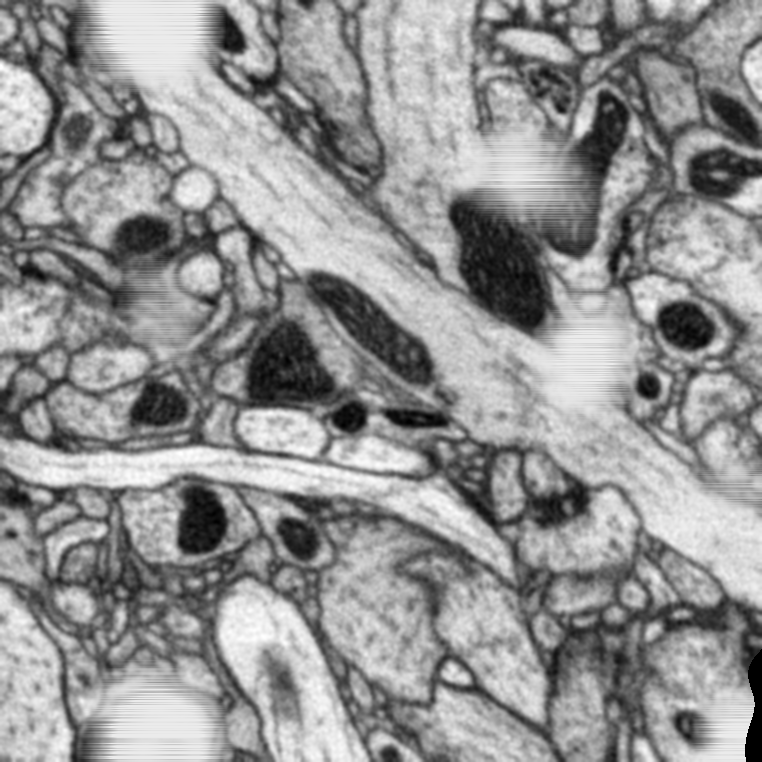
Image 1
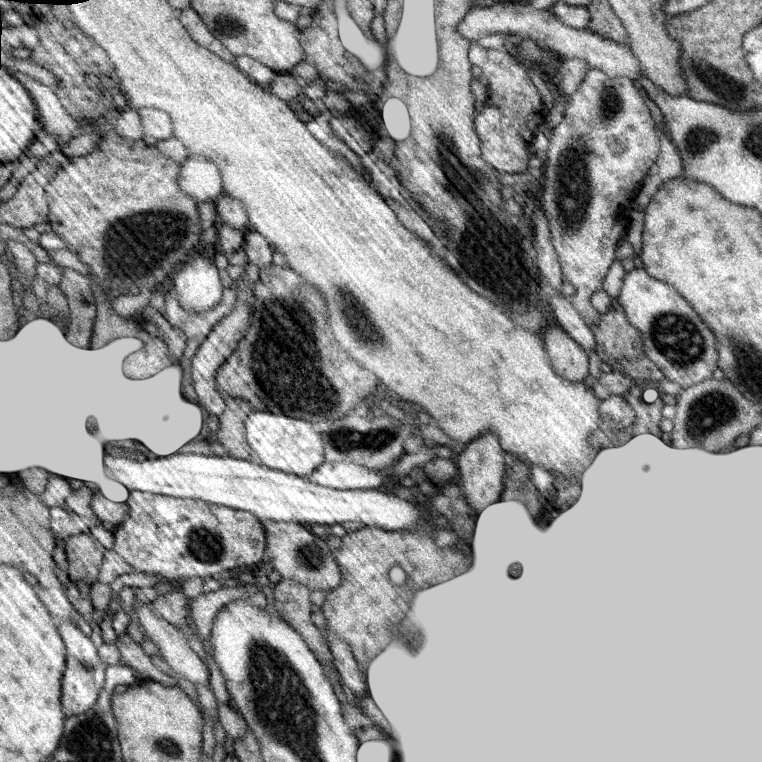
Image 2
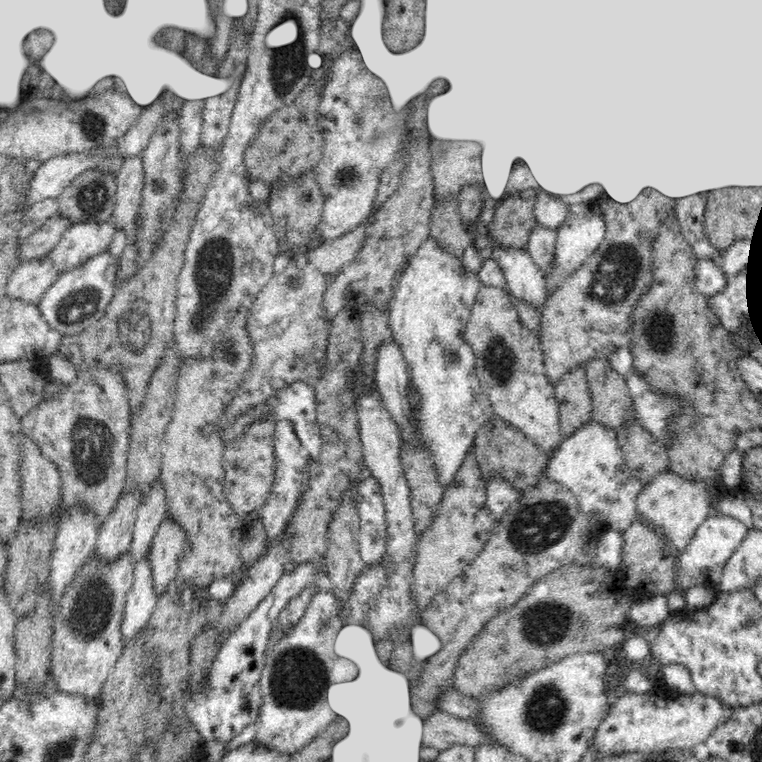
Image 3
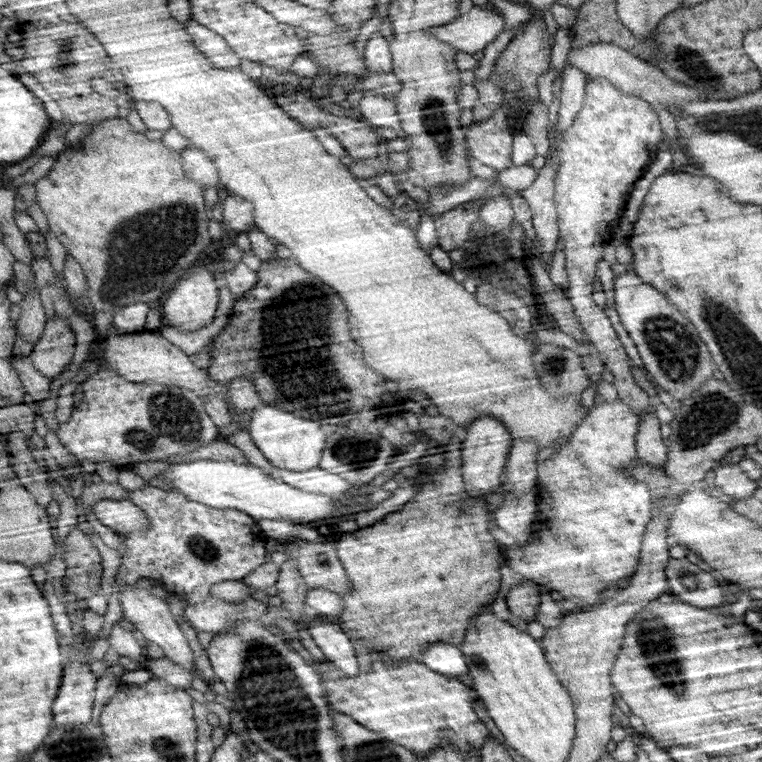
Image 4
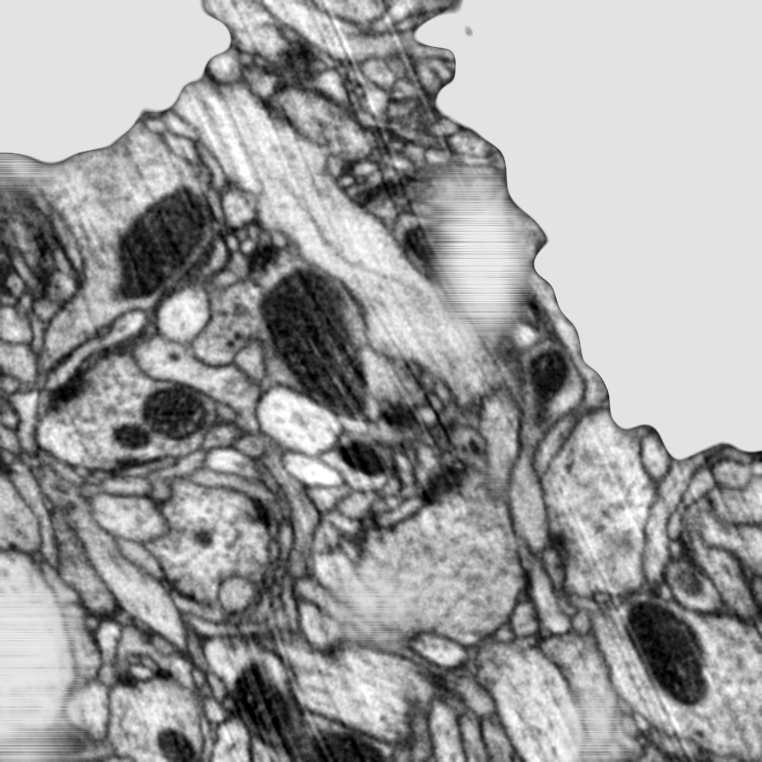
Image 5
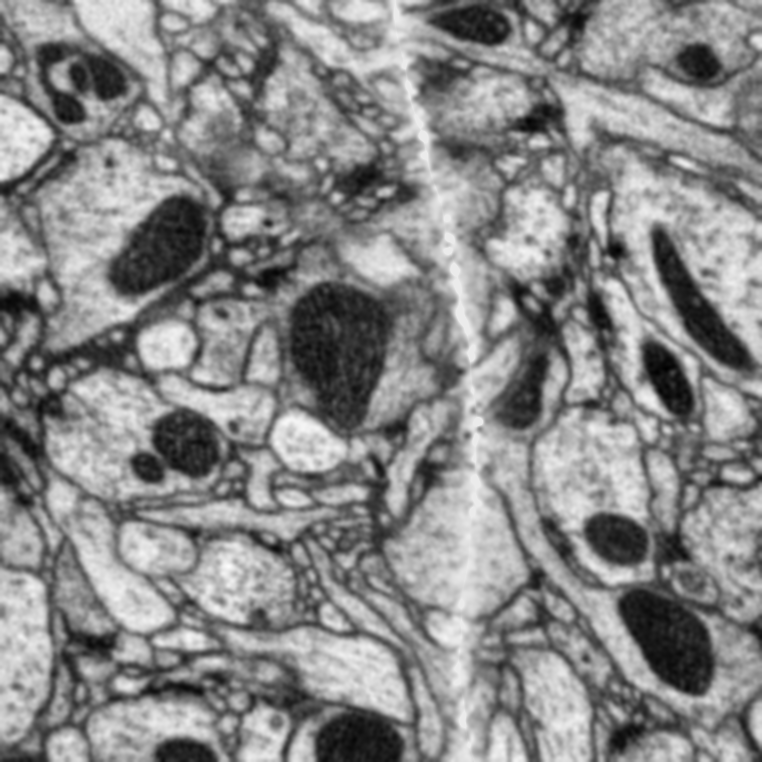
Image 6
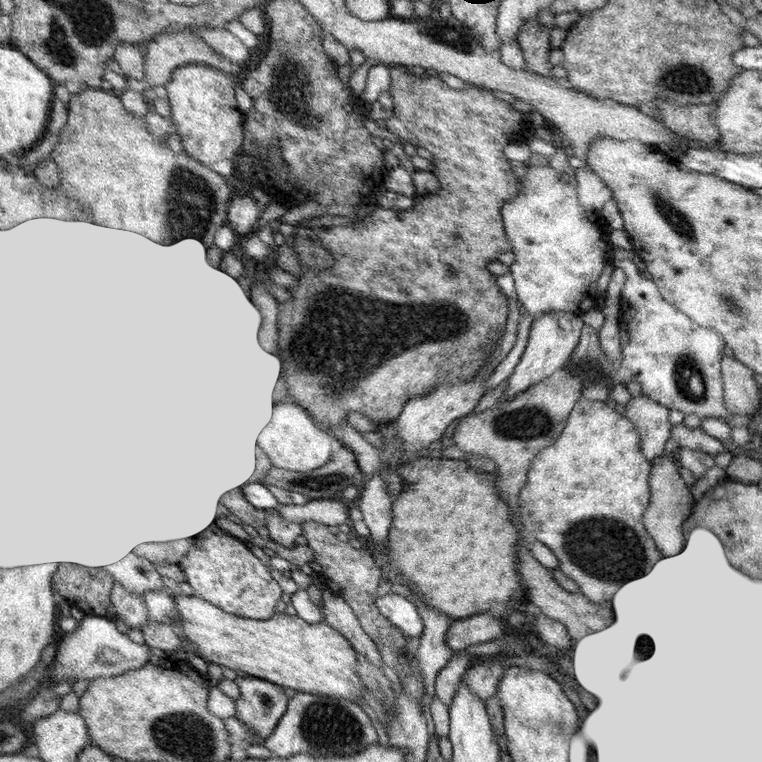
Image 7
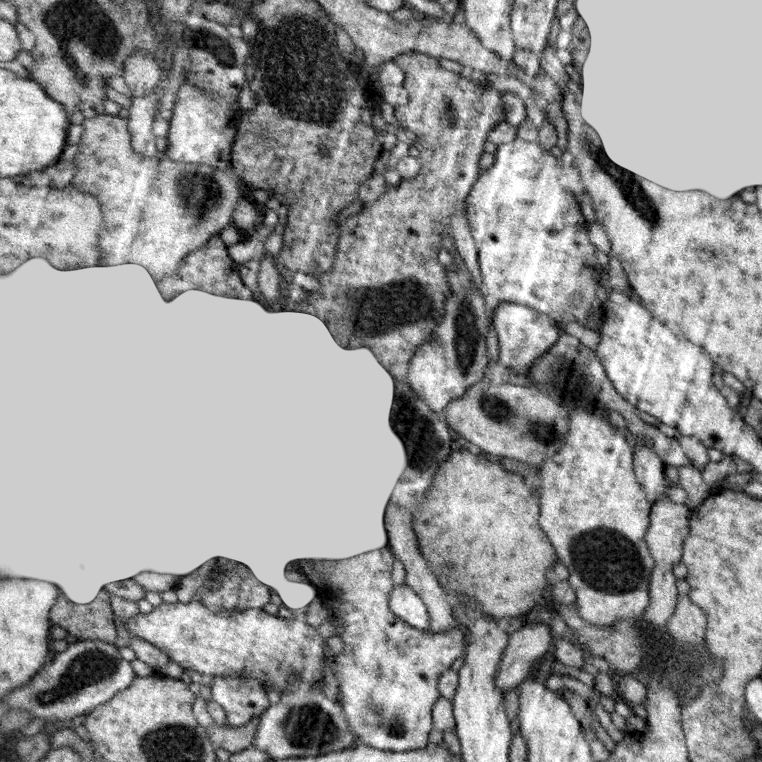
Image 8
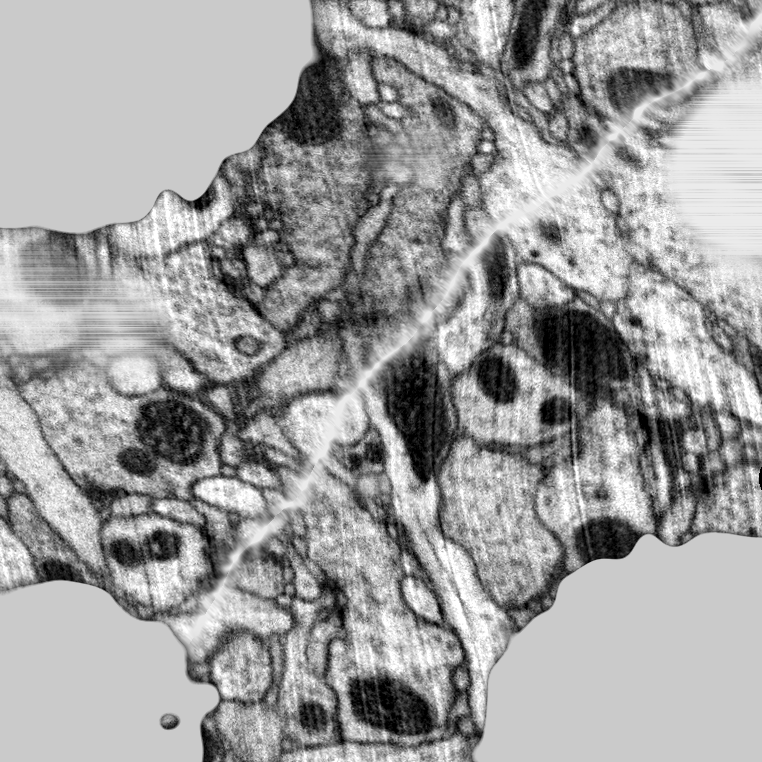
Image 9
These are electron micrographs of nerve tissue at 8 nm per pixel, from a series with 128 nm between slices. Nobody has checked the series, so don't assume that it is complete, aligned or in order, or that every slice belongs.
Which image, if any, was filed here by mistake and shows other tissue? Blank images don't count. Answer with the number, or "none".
3

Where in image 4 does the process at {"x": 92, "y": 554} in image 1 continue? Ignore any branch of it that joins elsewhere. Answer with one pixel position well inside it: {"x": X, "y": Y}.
{"x": 82, "y": 579}

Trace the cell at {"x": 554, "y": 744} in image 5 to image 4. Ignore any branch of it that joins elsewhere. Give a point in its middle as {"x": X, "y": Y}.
{"x": 509, "y": 669}

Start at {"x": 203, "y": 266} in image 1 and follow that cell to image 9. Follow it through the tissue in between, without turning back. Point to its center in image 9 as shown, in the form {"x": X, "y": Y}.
{"x": 136, "y": 374}

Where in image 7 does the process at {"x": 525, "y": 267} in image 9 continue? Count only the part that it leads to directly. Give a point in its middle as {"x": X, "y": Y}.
{"x": 554, "y": 340}

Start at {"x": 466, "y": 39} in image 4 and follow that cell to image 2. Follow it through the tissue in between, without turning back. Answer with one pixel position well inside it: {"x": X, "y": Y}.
{"x": 614, "y": 59}

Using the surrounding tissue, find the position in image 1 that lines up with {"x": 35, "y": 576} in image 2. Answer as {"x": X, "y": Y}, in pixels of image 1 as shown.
{"x": 33, "y": 589}

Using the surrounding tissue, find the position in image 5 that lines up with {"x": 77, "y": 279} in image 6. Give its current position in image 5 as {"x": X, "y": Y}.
{"x": 106, "y": 268}

